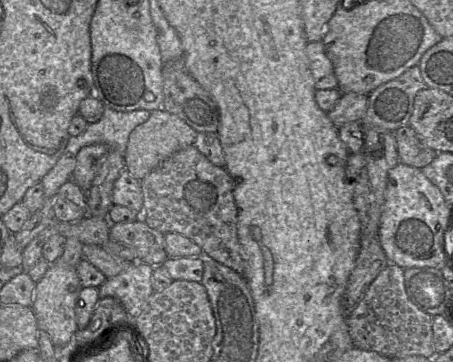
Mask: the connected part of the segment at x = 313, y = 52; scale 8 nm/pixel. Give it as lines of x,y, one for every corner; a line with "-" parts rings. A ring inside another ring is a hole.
308,42
305,51
315,89
337,88
338,82
333,63
328,57
323,44
321,42

